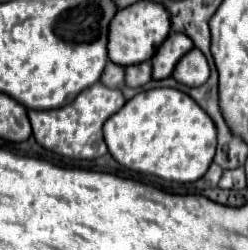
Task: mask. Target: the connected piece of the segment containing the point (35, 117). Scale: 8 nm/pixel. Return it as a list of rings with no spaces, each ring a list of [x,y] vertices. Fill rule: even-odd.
[[[95,83],[75,97],[73,103],[51,109],[51,111],[29,111],[29,121],[33,127],[33,137],[37,143],[53,153],[71,159],[97,159],[107,153],[101,127],[103,123],[123,107],[125,99],[119,89],[109,89],[103,83]]]

